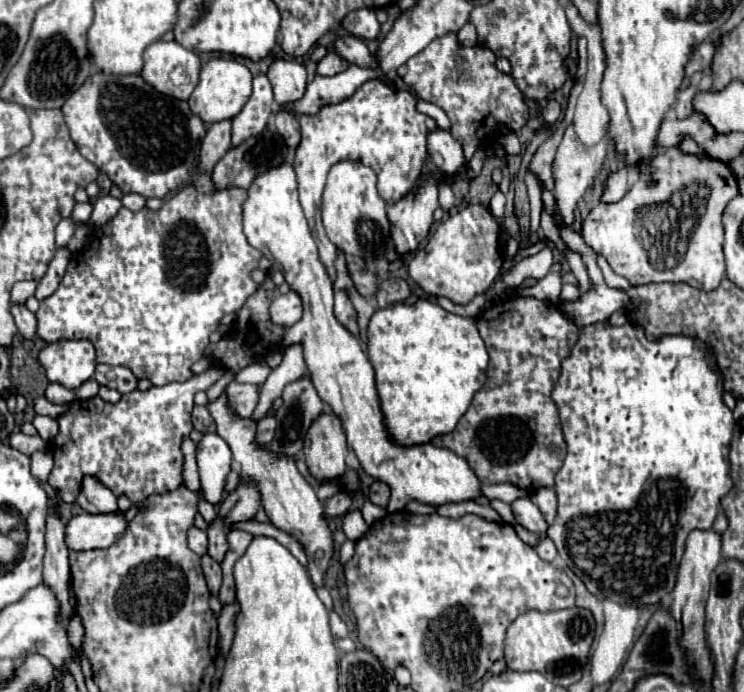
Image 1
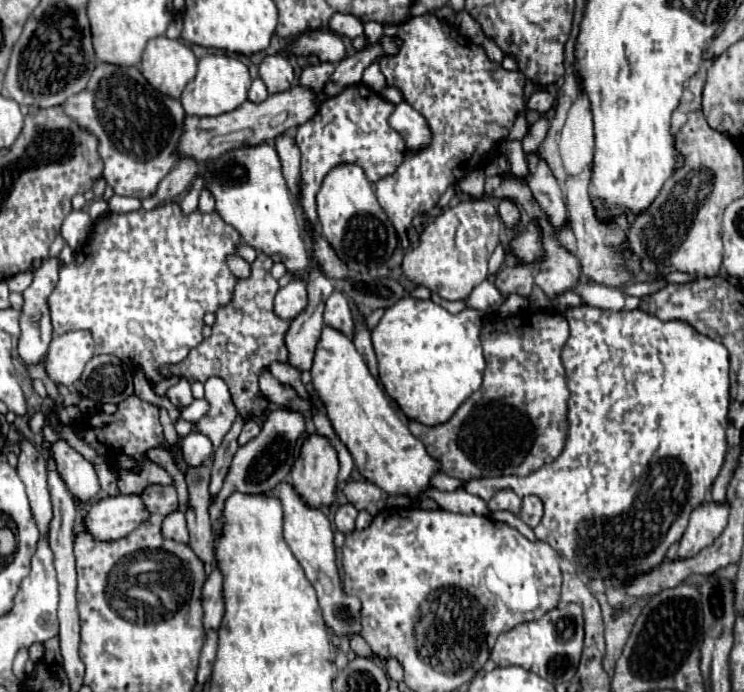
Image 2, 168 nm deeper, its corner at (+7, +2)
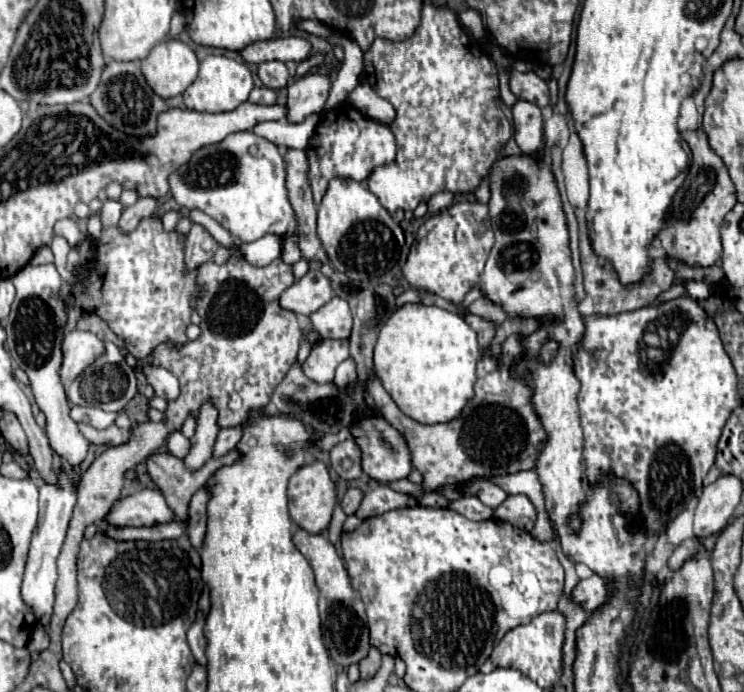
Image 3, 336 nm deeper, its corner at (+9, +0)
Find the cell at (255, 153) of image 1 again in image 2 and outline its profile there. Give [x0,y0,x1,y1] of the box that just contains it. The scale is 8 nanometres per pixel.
[198,189,214,213]

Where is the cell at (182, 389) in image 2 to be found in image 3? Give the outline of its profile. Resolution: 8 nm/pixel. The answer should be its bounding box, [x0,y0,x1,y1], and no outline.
[144,365,180,401]

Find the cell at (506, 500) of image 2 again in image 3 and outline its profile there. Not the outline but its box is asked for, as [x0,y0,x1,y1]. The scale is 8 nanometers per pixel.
[466,479,508,509]

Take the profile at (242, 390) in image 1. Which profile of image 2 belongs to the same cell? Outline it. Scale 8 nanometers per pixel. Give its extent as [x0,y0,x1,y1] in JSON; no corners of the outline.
[192,377,236,449]

